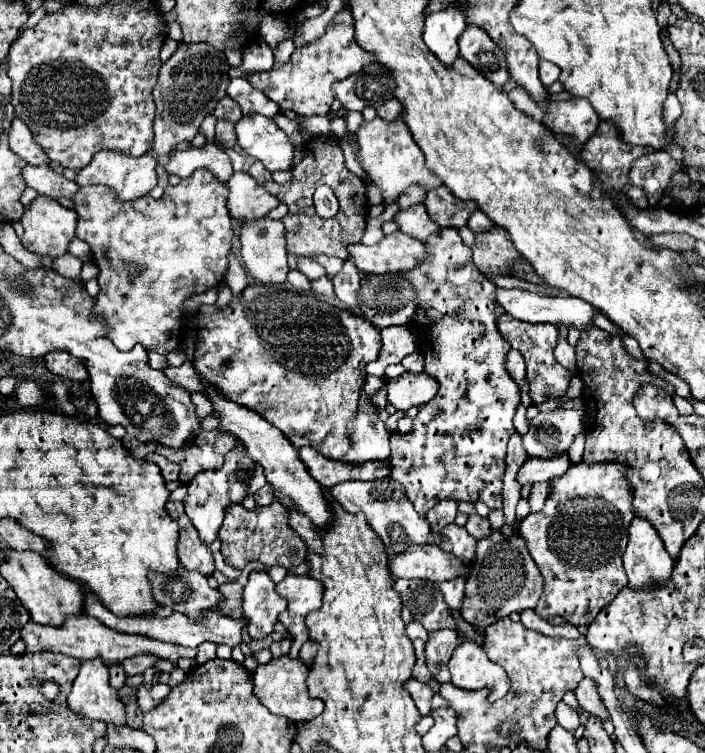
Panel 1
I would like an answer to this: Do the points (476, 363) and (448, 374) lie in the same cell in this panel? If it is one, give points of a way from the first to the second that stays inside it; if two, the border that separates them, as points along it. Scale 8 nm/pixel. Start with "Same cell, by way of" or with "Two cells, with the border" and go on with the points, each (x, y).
Same cell, by way of (471, 364)

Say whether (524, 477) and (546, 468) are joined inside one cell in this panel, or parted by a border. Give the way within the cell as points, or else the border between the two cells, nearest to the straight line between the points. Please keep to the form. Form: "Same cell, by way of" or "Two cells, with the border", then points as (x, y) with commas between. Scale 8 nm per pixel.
Same cell, by way of (535, 467)

